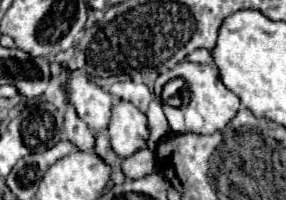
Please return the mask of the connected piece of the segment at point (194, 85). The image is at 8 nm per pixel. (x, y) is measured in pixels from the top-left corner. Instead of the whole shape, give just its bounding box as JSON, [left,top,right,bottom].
[154,61,240,133]

